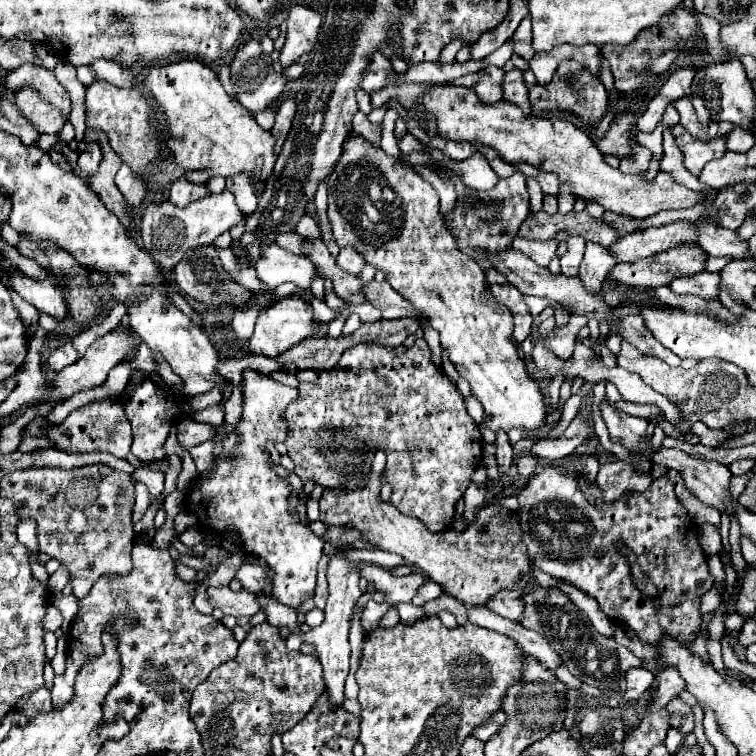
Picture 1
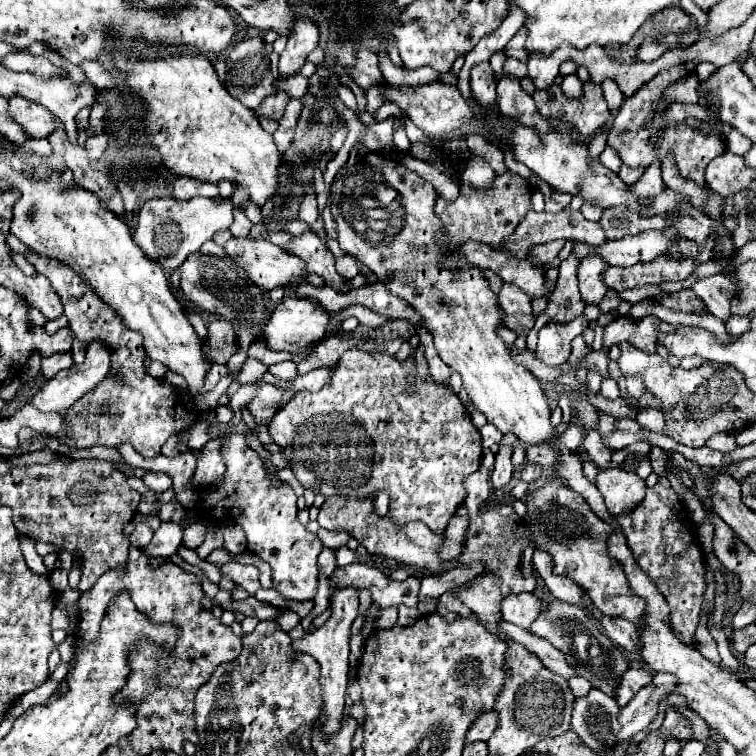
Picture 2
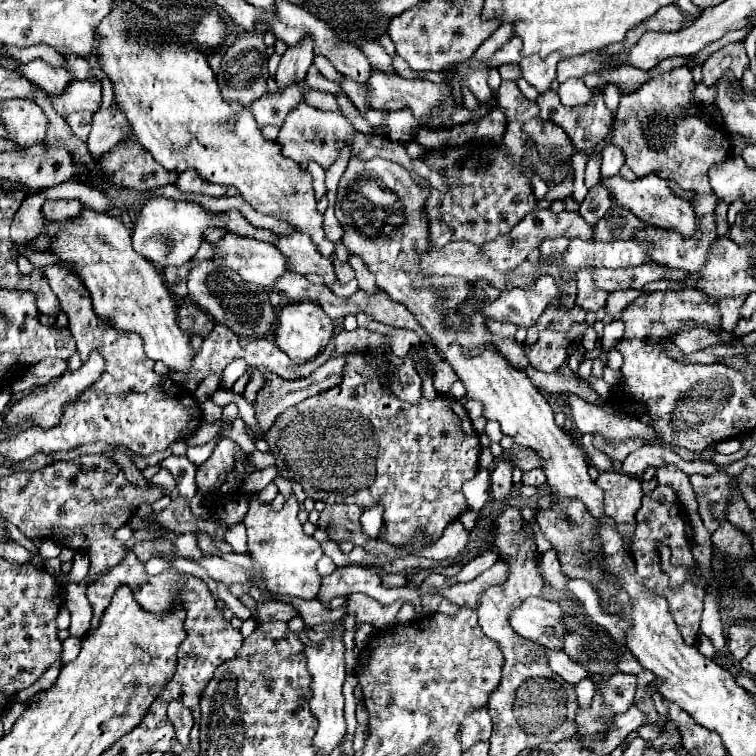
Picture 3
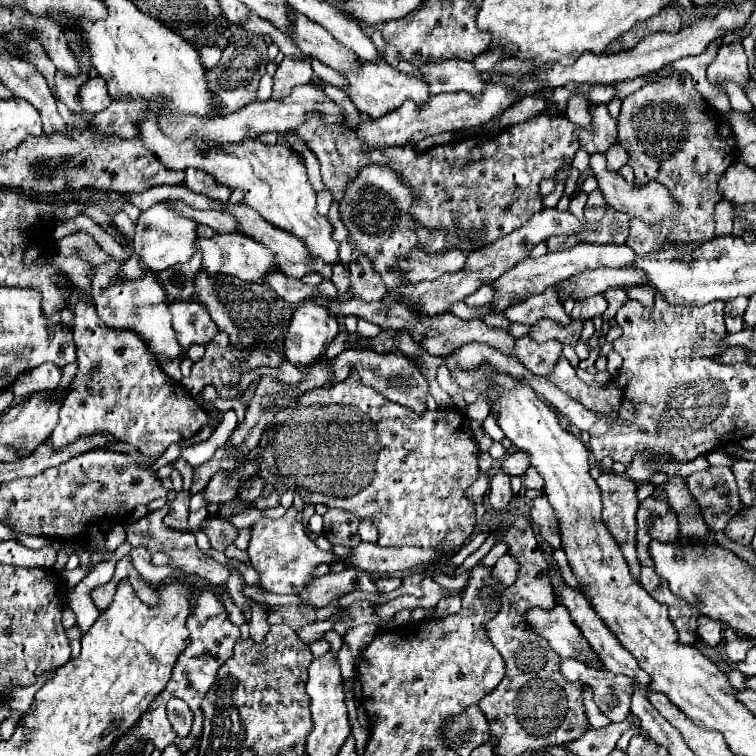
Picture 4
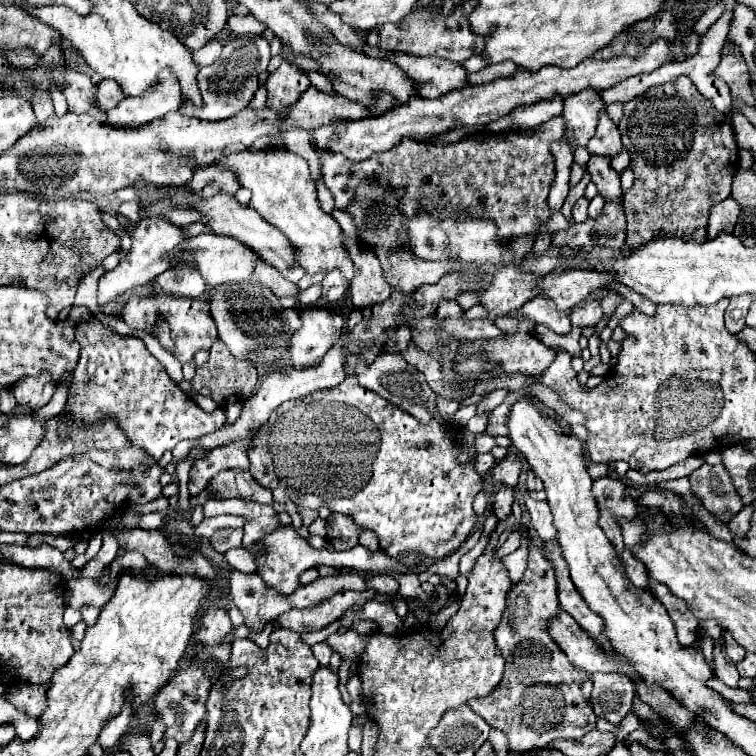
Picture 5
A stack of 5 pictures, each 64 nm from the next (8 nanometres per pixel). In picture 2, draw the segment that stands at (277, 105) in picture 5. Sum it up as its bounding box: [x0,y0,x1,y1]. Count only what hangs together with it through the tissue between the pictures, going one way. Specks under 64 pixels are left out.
[278,18,318,78]

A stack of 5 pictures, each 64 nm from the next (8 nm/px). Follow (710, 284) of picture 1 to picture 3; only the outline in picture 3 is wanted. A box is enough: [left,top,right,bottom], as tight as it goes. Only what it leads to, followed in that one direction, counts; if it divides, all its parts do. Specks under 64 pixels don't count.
[716,296,746,332]

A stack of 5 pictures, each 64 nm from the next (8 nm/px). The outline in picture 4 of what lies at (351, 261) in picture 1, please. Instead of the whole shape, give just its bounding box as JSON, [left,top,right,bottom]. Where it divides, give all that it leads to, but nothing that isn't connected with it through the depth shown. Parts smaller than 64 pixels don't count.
[332,264,350,292]

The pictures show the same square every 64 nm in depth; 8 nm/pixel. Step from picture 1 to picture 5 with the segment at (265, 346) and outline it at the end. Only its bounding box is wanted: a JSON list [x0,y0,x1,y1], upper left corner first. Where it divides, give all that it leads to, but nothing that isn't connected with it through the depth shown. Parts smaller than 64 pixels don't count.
[290,308,344,368]

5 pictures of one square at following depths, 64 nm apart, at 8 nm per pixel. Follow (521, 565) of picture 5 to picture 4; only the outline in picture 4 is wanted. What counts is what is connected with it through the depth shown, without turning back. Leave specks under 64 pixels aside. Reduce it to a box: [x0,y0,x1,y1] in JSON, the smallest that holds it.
[492,554,520,590]

